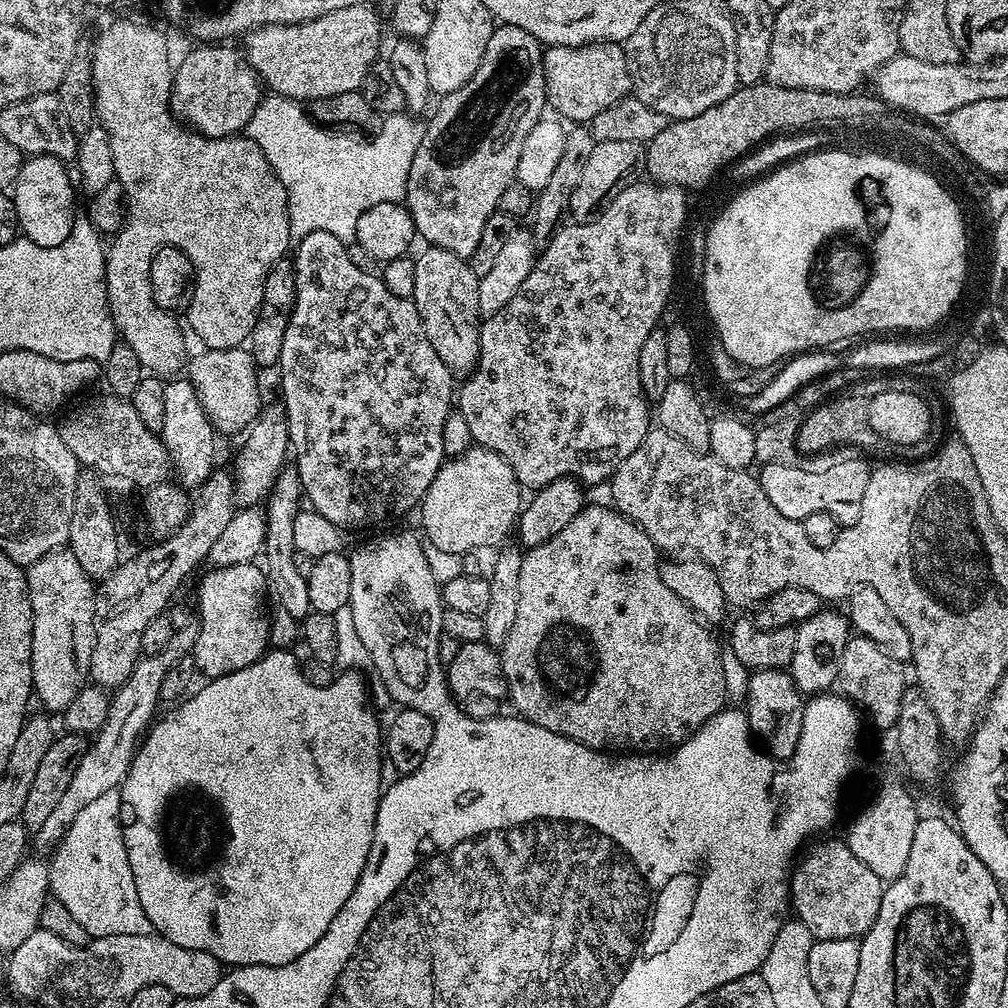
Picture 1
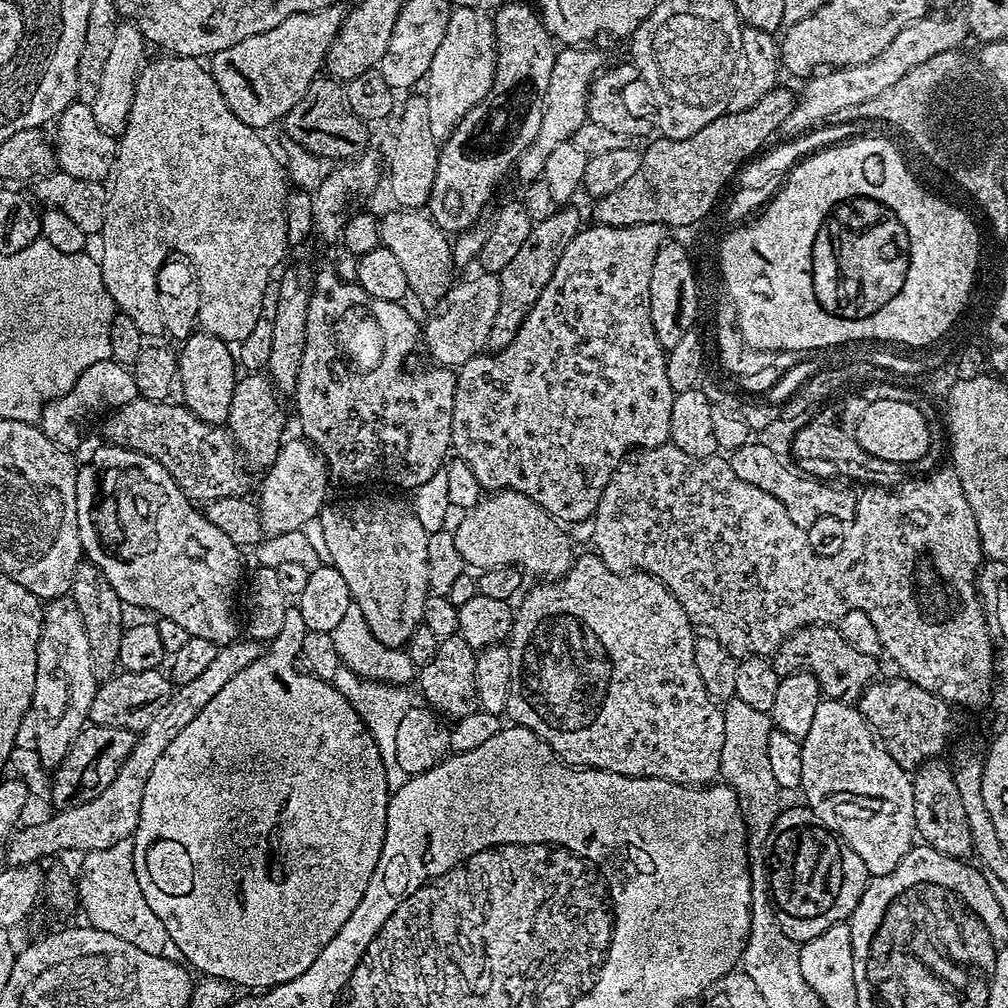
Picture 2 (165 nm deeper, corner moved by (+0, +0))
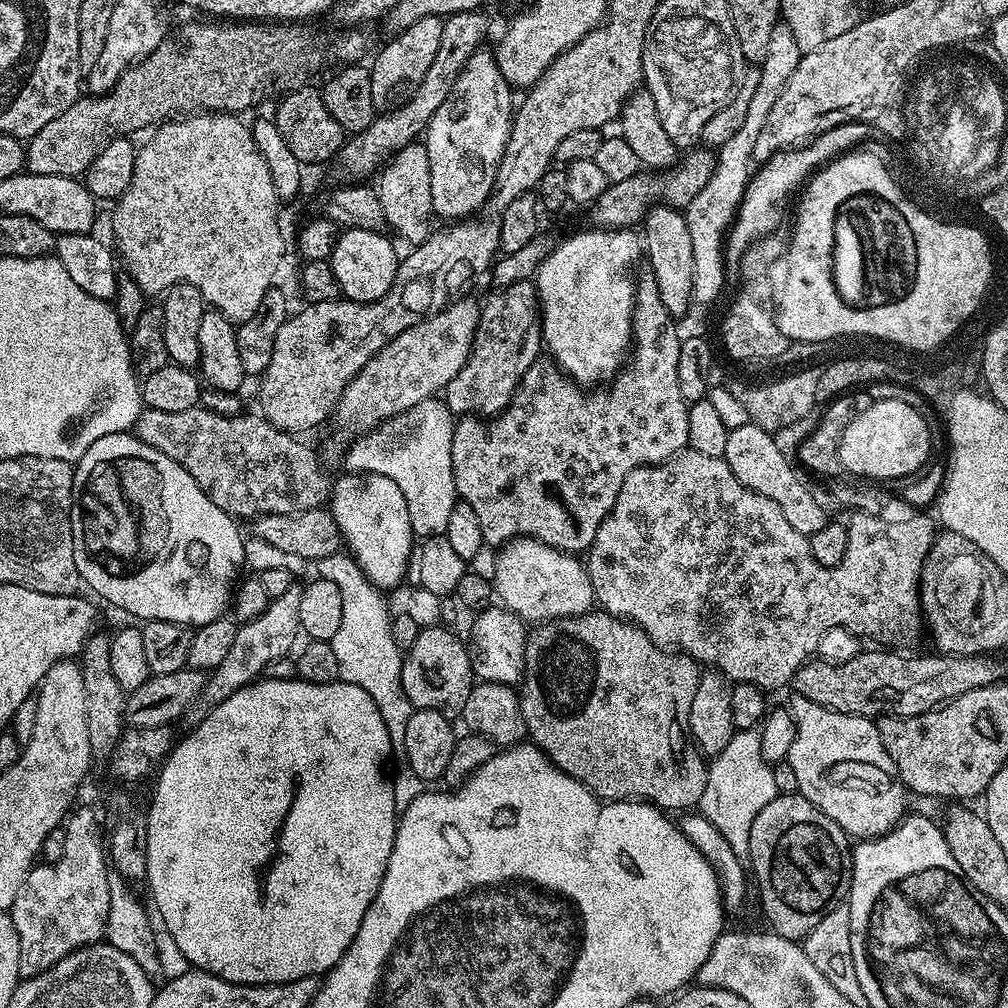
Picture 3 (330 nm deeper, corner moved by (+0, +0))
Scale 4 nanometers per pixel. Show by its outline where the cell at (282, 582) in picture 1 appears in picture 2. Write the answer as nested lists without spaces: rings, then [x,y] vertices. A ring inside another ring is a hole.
[[[288,607],[286,619],[282,622],[282,630],[278,630],[278,634],[273,640],[267,641],[260,657],[254,662],[250,662],[250,666],[246,666],[246,670],[234,674],[234,678],[230,678],[230,682],[226,682],[226,686],[222,686],[222,690],[218,690],[218,694],[214,694],[214,698],[210,698],[210,702],[206,702],[206,706],[202,706],[202,710],[198,710],[198,718],[194,718],[190,722],[190,726],[185,726],[175,736],[174,742],[170,742],[170,746],[166,746],[166,751],[163,752],[162,758],[158,758],[154,770],[150,770],[150,779],[146,782],[146,790],[142,794],[142,810],[138,818],[138,826],[131,837],[134,874],[138,874],[138,886],[142,886],[142,895],[145,896],[150,910],[154,910],[154,914],[158,914],[158,918],[162,918],[162,926],[166,926],[168,939],[174,948],[181,952],[179,955],[182,957],[183,963],[191,966],[197,973],[200,971],[200,974],[205,977],[226,980],[233,986],[241,984],[244,987],[241,989],[244,990],[273,988],[279,984],[290,982],[294,978],[298,978],[298,974],[306,974],[306,970],[310,970],[314,958],[318,958],[318,954],[322,954],[326,942],[330,942],[330,938],[334,938],[334,934],[338,934],[338,930],[342,930],[342,926],[346,926],[346,918],[350,918],[350,914],[354,914],[354,910],[358,910],[358,902],[362,902],[362,894],[366,894],[366,886],[370,886],[370,878],[374,874],[374,866],[378,866],[378,858],[382,854],[382,842],[386,838],[386,814],[388,813],[390,795],[386,786],[386,770],[383,769],[378,746],[375,745],[375,740],[371,737],[370,730],[363,724],[362,718],[355,713],[353,706],[338,692],[332,682],[322,680],[319,676],[300,674],[295,669],[295,662],[300,657],[302,650],[302,638],[305,631],[299,607]]]

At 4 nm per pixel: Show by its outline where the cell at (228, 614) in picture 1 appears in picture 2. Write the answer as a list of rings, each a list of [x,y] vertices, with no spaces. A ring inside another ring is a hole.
[[[103,447],[93,454],[89,464],[81,463],[76,474],[78,534],[83,555],[91,564],[98,566],[98,570],[102,570],[102,574],[110,582],[110,586],[114,586],[120,600],[125,602],[140,600],[141,606],[156,612],[157,617],[165,616],[172,619],[173,622],[180,623],[188,631],[189,636],[210,638],[210,642],[214,642],[217,646],[231,644],[238,636],[238,608],[237,605],[236,608],[232,605],[232,599],[236,596],[236,587],[239,584],[241,587],[242,584],[242,576],[240,580],[241,549],[234,542],[230,542],[230,538],[226,538],[226,534],[222,534],[222,530],[218,530],[218,526],[214,526],[204,517],[203,511],[188,499],[187,494],[174,482],[174,478],[170,478],[168,471],[158,462],[154,462],[154,458],[150,458],[146,454],[138,454],[129,448]]]

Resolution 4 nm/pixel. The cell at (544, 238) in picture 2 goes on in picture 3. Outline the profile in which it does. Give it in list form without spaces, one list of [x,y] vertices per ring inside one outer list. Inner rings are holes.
[[[519,280],[509,288],[493,291],[488,305],[480,309],[480,321],[474,334],[472,353],[464,368],[442,393],[442,399],[453,417],[473,415],[477,418],[499,416],[516,393],[521,378],[542,352],[538,331],[538,297],[532,280]]]

